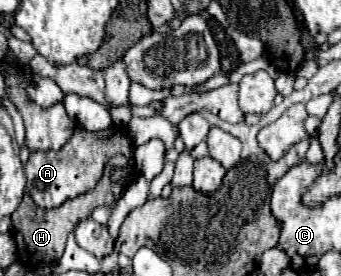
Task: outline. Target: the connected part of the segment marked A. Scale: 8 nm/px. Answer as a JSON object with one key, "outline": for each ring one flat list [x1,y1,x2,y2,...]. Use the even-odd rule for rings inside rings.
{"outline":[[77,129,61,151,31,153,31,157,25,165,27,193,39,207,53,209,53,207,59,207,65,199,73,199,77,195,91,191,103,175,103,165,111,157,111,147,119,147,119,153,133,157,133,143,125,135,127,135,125,131,119,133,117,129,105,129,105,131,97,131,97,133],[123,139,127,139,127,143]]}

